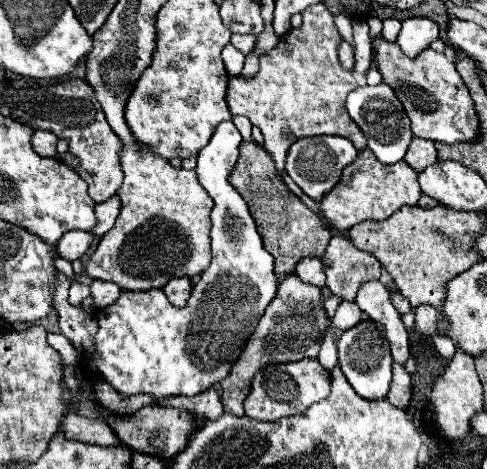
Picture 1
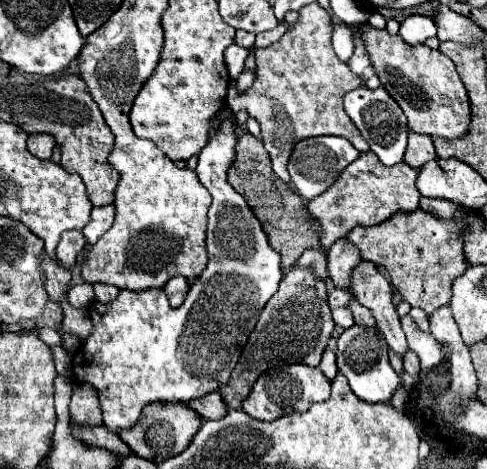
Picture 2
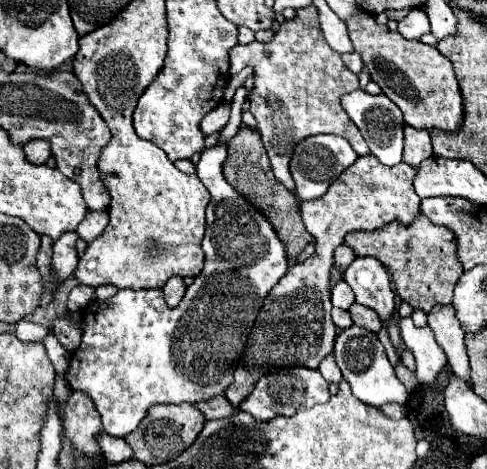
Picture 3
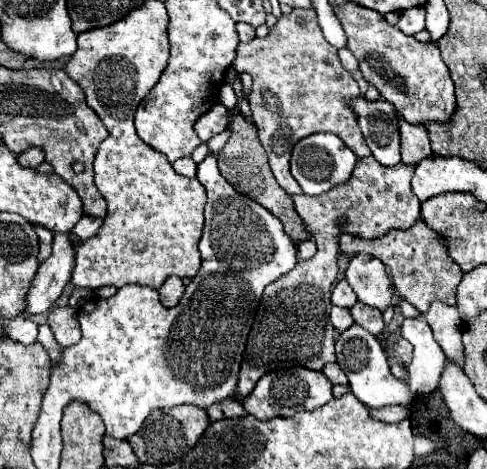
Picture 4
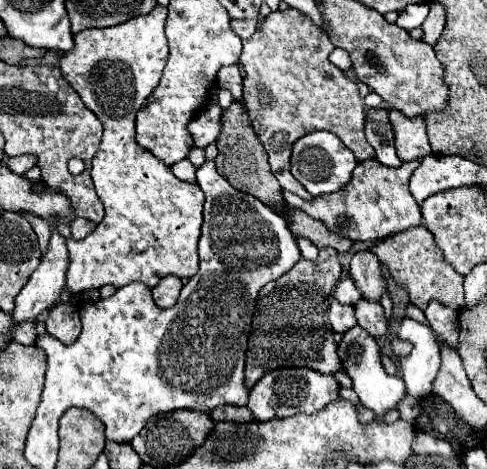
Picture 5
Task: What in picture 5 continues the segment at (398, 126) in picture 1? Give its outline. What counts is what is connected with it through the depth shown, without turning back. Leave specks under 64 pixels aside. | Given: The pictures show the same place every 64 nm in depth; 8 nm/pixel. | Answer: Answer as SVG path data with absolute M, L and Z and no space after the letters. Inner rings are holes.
M378 108L378 110L368 110L366 118L366 138L376 150L376 160L382 162L384 166L398 168L402 162L396 154L394 148L394 130L388 120L388 110Z

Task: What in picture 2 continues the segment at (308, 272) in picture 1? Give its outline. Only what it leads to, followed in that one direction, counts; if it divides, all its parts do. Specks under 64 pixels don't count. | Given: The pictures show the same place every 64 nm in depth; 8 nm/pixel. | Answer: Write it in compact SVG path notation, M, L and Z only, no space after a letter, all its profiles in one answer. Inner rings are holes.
M306 250L300 258L298 258L298 266L308 266L314 271L314 274L322 280L326 280L327 273L327 259L326 255L320 250Z

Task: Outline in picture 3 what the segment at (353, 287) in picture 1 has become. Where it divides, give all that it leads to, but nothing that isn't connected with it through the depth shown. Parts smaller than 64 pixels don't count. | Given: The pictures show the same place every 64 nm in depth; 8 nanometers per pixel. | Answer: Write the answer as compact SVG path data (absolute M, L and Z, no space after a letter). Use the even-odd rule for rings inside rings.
M340 246L340 248L336 248L336 252L334 252L334 258L336 258L336 268L340 268L342 272L348 268L348 264L356 258L354 256L354 252L352 252L352 248L348 248L348 246Z

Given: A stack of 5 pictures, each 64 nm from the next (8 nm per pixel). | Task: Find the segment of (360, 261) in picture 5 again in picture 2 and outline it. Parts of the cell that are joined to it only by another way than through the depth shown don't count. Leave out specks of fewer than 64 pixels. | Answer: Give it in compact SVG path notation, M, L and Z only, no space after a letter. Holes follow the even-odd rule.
M366 260L352 270L350 282L356 300L372 310L388 346L396 354L404 354L408 350L408 344L400 326L400 316L396 314L396 306L392 302L392 284L374 262Z

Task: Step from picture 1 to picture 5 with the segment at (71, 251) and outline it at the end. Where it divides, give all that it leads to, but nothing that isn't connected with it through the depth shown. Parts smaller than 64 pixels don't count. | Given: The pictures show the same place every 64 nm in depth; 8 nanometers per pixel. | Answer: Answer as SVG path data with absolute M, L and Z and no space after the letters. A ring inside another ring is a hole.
M54 230L52 236L50 236L50 244L48 244L46 254L42 254L40 266L34 270L34 274L32 274L30 280L28 280L28 284L26 284L26 286L20 290L20 294L16 296L16 308L14 308L14 312L12 312L12 322L14 322L14 324L34 322L39 336L47 333L44 324L36 322L36 316L38 316L42 310L48 310L48 308L52 308L52 306L58 302L58 296L60 296L62 288L64 288L66 270L68 270L66 240L64 240L64 236L60 236L60 234Z

